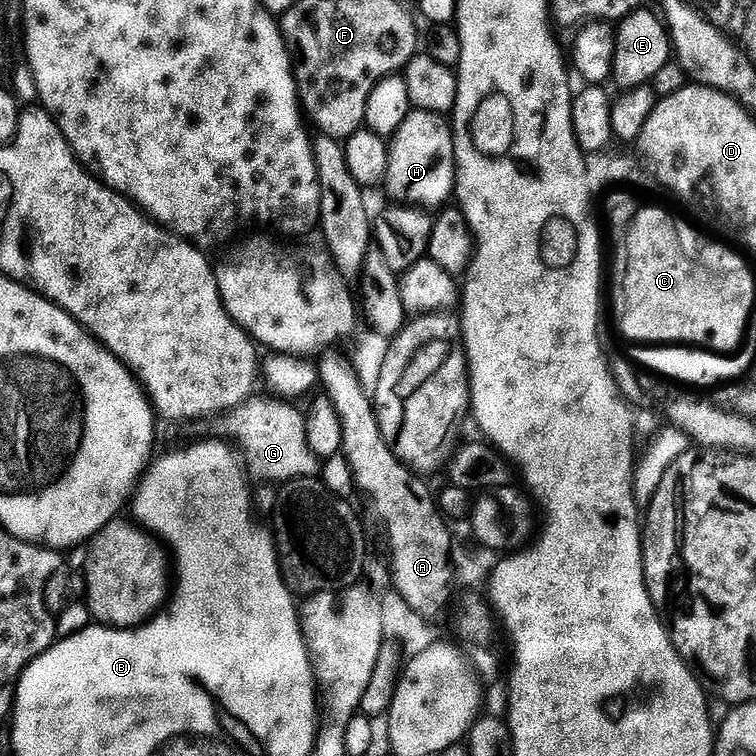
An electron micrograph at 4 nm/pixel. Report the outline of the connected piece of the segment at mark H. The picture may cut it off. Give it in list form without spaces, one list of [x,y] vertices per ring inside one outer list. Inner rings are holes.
[[[413,110],[408,113],[408,120],[402,122],[395,136],[391,137],[388,145],[388,169],[384,175],[383,187],[388,188],[389,198],[396,200],[392,202],[397,205],[419,206],[424,210],[436,207],[439,209],[453,199],[456,187],[456,142],[453,125],[444,120],[447,119],[438,112]]]

